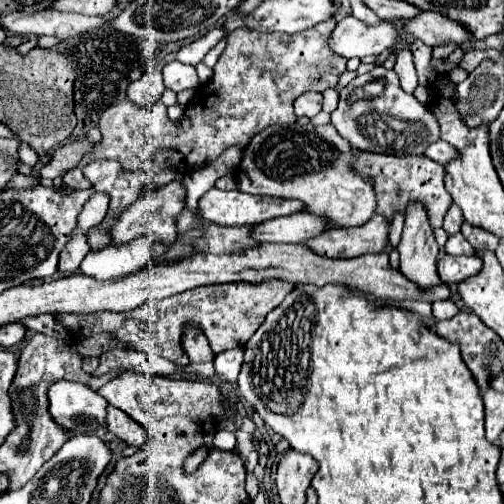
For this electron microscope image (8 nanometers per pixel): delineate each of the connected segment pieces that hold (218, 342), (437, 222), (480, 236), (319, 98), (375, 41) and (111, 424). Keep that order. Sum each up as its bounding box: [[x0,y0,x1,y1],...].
[[55,281,295,365],[355,151,453,227],[461,223,499,251],[295,91,323,117],[329,17,397,59],[107,405,147,447]]

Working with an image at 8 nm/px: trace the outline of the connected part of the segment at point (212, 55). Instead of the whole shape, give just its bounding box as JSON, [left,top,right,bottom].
[203,36,227,68]

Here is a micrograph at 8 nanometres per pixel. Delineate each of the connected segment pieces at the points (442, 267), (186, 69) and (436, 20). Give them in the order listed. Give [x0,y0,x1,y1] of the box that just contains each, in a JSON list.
[[437,255,483,283],[163,61,199,93],[403,11,471,45]]

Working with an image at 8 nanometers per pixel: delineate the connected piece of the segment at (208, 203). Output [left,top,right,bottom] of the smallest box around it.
[197,187,303,225]

